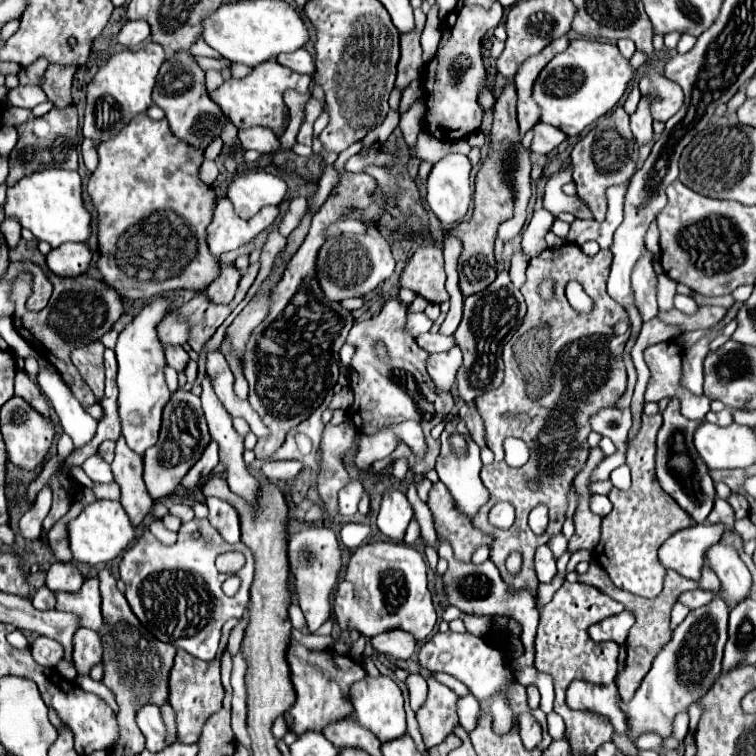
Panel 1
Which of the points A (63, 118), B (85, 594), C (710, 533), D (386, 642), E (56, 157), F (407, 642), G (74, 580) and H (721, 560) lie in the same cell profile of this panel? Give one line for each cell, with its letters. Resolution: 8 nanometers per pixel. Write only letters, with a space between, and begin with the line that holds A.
A E
B
C
D F
G
H

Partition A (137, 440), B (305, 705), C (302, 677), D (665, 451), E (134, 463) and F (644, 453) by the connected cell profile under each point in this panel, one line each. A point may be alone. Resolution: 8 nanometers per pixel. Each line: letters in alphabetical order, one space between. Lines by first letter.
A
B C
D
E
F

